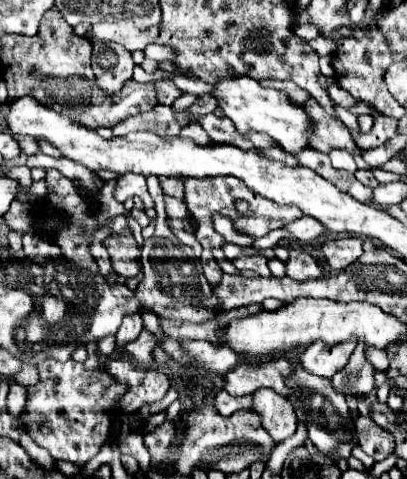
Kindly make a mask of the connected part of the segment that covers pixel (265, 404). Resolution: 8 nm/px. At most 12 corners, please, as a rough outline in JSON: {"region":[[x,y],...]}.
{"region":[[270,389],[254,393],[252,407],[280,443],[296,433],[298,417],[288,397]]}

